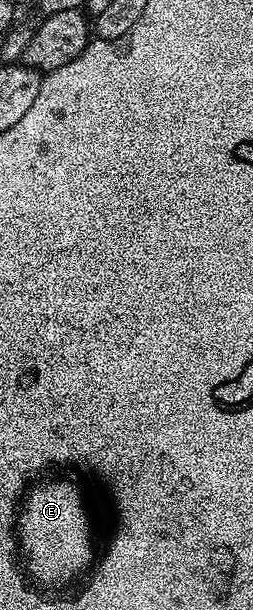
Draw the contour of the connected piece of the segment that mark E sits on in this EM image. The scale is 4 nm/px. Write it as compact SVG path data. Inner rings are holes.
M44 478L39 482L33 483L23 497L22 507L19 509L16 522L18 552L22 557L23 571L27 573L41 589L64 590L67 584L74 583L80 575L83 577L85 573L93 567L92 528L88 525L88 512L84 509L84 500L80 497L79 490L68 480L48 479L49 478Z

